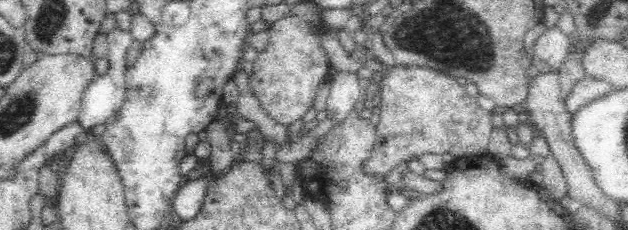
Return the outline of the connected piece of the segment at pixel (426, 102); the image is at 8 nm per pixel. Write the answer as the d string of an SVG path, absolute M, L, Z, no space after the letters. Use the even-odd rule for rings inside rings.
M396 66L384 70L378 104L381 113L375 118L377 138L372 156L365 168L373 173L386 174L397 164L411 159L422 159L428 153L452 153L457 157L474 157L487 154L489 138L493 130L492 113L482 109L474 97L465 94L456 79L429 68Z

